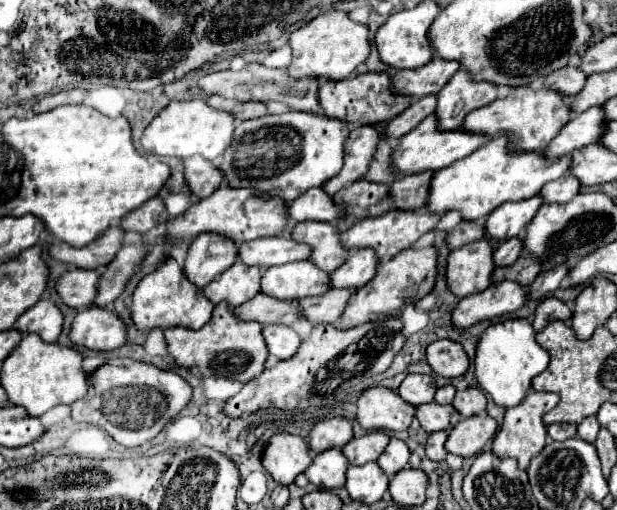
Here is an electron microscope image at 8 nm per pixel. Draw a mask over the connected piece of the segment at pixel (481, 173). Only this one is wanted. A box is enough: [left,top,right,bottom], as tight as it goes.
[425,138,571,222]

